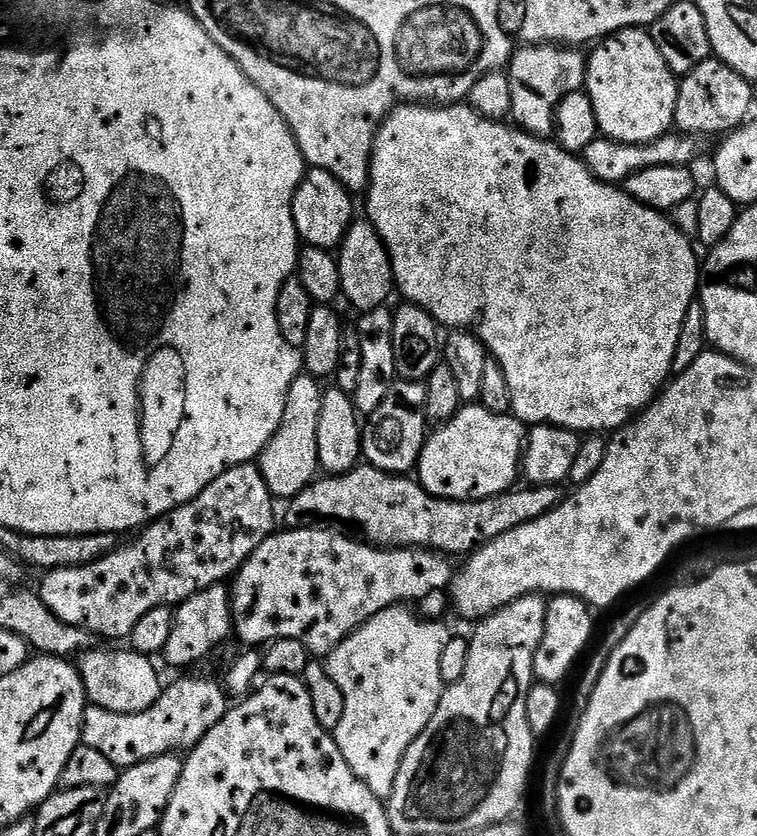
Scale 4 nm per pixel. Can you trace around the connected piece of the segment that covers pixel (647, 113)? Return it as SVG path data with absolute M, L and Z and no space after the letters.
M627 28L606 36L591 49L587 57L588 78L586 91L590 102L594 102L594 114L598 118L601 136L609 136L623 144L649 144L654 138L669 135L675 125L674 110L678 98L678 77L666 66L666 58L654 46L651 31L643 28Z

